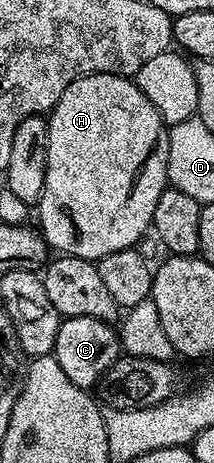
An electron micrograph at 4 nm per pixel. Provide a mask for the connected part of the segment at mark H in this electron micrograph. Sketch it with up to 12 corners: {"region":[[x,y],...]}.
{"region":[[133,77],[49,111],[36,223],[92,263],[137,247],[168,124]]}

